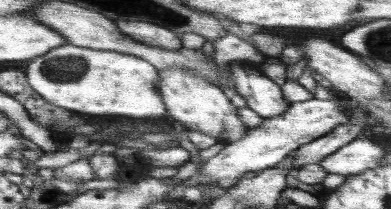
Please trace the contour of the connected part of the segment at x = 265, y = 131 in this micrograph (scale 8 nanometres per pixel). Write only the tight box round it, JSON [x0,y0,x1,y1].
[197,97,348,182]

